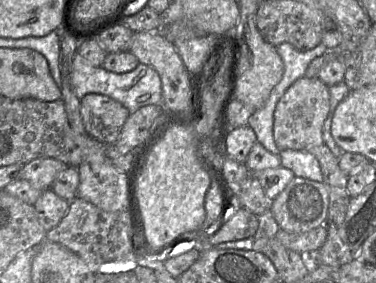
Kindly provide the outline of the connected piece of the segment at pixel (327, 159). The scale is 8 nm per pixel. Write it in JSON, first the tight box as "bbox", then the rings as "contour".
{"bbox":[273,77,350,226],"contour":[[[302,77],[296,80],[278,101],[274,111],[273,137],[279,151],[303,150],[312,153],[319,161],[323,174],[323,182],[329,191],[328,220],[340,226],[346,216],[349,206],[350,194],[347,190],[347,177],[339,167],[339,157],[333,155],[324,144],[322,127],[330,110],[329,87],[318,77]]]}

